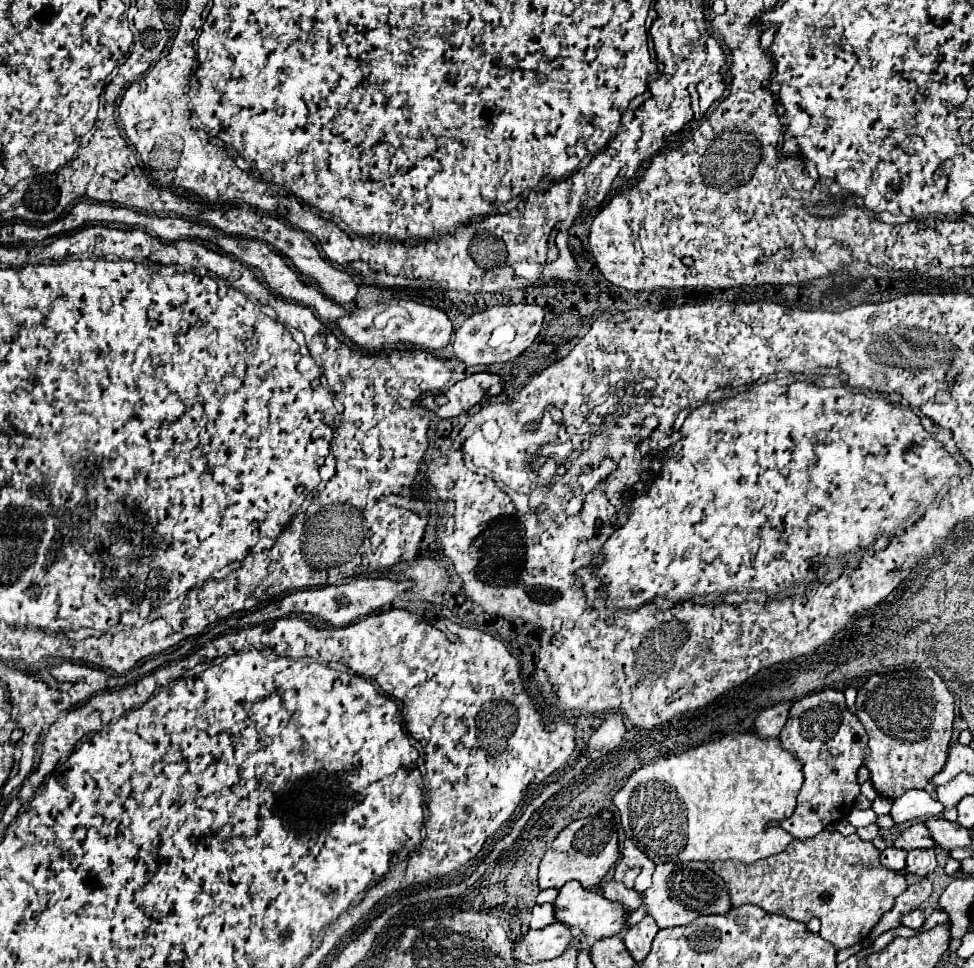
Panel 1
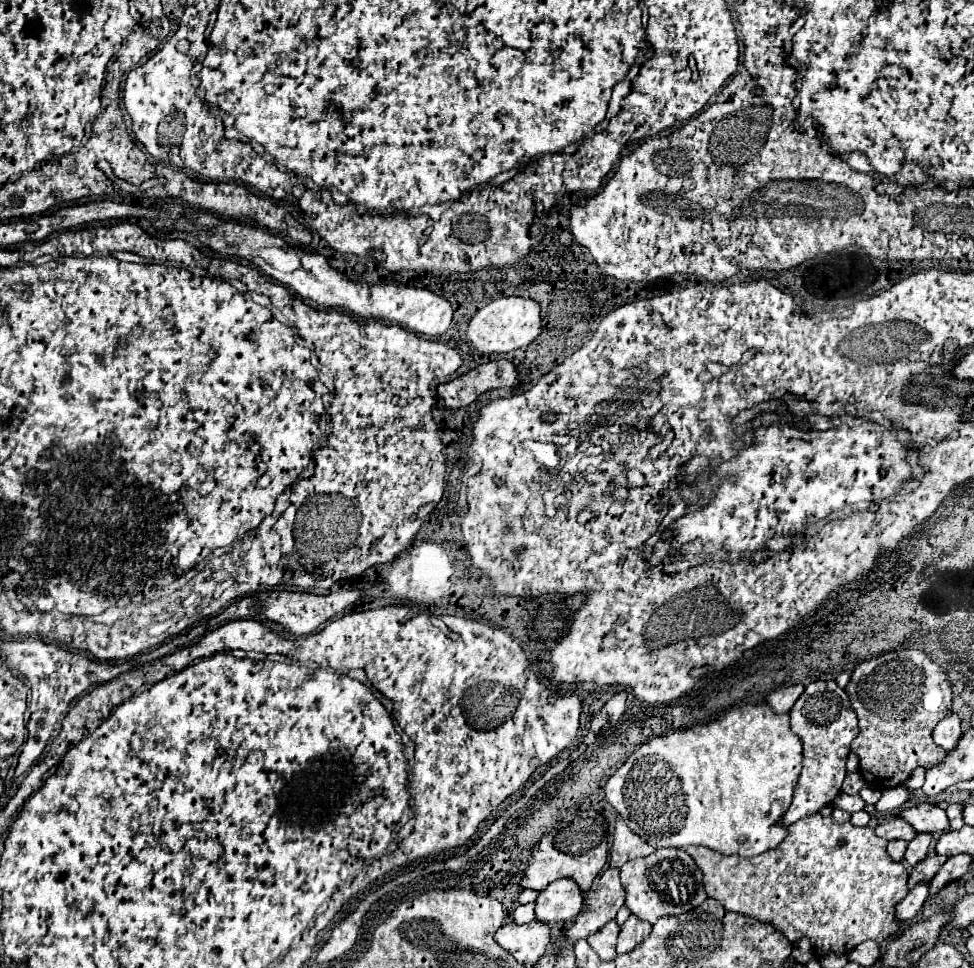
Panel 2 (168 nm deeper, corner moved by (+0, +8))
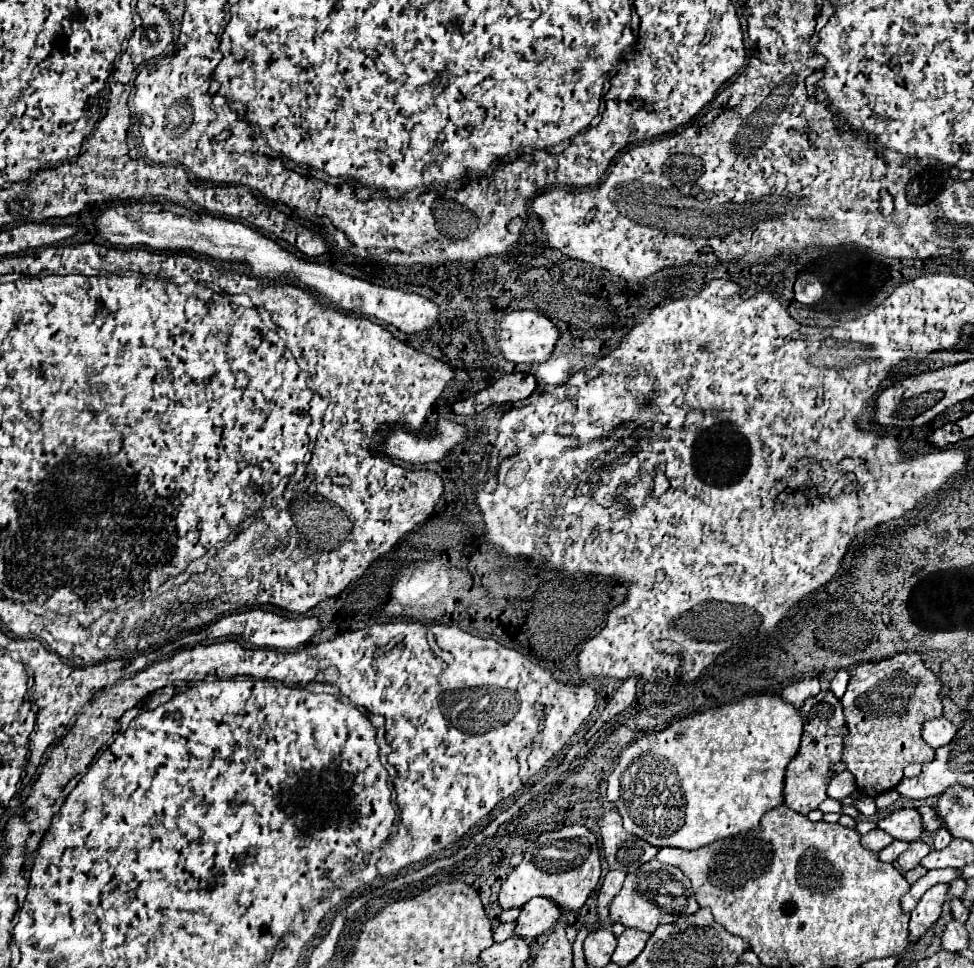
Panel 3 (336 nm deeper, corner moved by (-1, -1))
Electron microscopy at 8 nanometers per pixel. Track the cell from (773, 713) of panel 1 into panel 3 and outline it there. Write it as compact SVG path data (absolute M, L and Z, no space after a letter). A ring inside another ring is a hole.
M810 677L810 679L800 679L786 685L782 691L782 699L792 703L794 707L800 707L808 697L814 697L818 693L820 693L820 681L818 677Z

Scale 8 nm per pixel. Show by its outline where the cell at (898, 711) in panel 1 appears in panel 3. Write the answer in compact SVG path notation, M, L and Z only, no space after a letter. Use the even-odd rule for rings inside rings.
M896 653L884 661L868 661L854 669L842 697L848 735L840 761L856 777L862 795L878 797L894 789L908 763L928 763L934 749L920 737L920 721L942 715L940 679L924 667L918 653Z

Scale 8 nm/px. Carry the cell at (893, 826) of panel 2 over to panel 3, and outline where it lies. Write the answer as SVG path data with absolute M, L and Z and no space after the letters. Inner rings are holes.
M874 829L874 831L866 833L866 835L862 835L860 841L862 841L862 847L864 847L864 849L870 849L870 851L876 851L876 853L878 853L880 849L888 847L894 839L888 837L888 833L882 833L880 829Z

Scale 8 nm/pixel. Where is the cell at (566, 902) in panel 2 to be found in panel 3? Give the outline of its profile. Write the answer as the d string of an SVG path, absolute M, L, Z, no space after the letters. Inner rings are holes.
M546 897L530 899L520 909L520 917L516 919L514 935L522 939L536 939L544 935L546 931L550 931L558 923L560 915L562 911L558 911L556 905L552 905L552 901L548 901Z

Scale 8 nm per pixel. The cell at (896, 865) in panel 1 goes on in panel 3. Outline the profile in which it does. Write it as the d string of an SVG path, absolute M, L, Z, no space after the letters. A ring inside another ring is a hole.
M894 840L886 849L882 849L882 851L878 853L878 857L880 857L880 861L894 863L894 861L898 859L898 855L900 855L902 851L906 851L908 846L909 844L905 841Z

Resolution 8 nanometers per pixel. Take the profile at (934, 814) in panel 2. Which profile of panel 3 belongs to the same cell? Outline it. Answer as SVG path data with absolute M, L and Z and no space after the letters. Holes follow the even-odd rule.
M898 809L890 813L888 817L876 821L876 827L888 833L894 839L900 841L916 841L922 835L922 823L920 823L920 813L916 809Z

